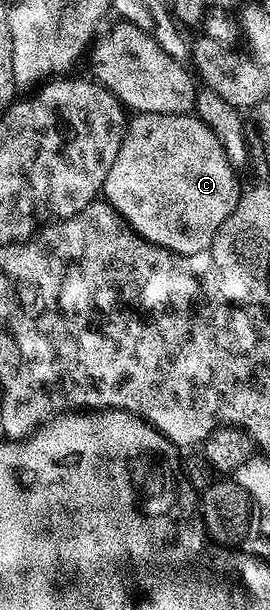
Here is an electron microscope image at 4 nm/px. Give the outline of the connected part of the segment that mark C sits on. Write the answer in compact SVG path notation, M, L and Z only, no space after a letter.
M138 112L131 117L128 123L128 131L124 133L124 141L118 150L118 158L114 158L114 166L110 166L110 174L106 174L102 196L107 203L111 204L116 213L120 215L121 220L146 242L162 246L166 250L176 252L180 256L193 256L199 252L207 252L211 249L222 222L226 222L226 218L230 218L230 214L236 209L236 204L240 201L242 195L242 187L240 188L239 182L236 181L236 176L238 176L237 169L233 168L232 163L226 158L226 154L222 150L222 142L218 142L214 130L210 130L210 126L202 123L195 114L182 112L175 112L174 114Z

